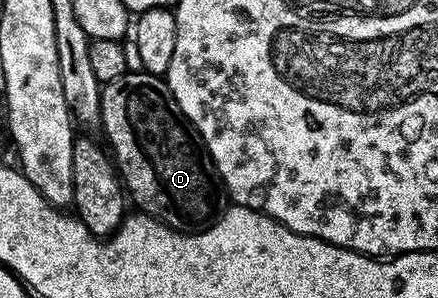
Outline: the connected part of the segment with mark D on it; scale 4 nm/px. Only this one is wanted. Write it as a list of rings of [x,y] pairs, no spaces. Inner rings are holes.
[[[144,70],[139,72],[127,71],[119,78],[115,78],[115,82],[107,82],[101,89],[101,128],[105,132],[104,139],[109,139],[108,147],[111,149],[112,159],[115,161],[115,167],[123,181],[124,187],[130,193],[137,192],[137,205],[140,211],[146,216],[153,216],[161,223],[169,228],[179,232],[201,232],[204,228],[209,228],[216,222],[221,213],[227,207],[227,193],[225,191],[225,183],[221,181],[220,174],[217,173],[217,167],[209,152],[205,149],[205,144],[201,140],[201,136],[197,133],[197,127],[187,118],[187,114],[183,114],[183,110],[179,110],[179,102],[175,102],[175,94],[171,94],[168,83],[162,77],[153,76]]]

